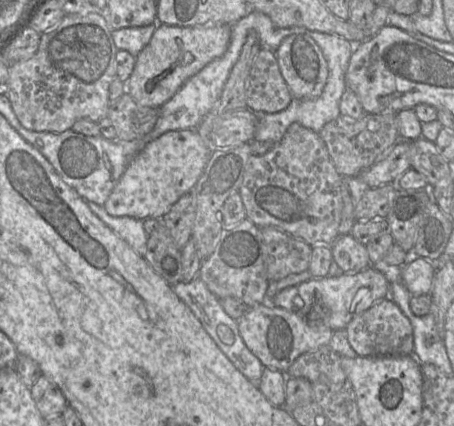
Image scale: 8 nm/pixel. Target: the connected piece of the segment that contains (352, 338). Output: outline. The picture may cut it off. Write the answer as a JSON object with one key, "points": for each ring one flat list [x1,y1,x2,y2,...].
{"points":[[385,298,352,319,345,328,348,342,358,356,412,355,413,329,398,305]]}

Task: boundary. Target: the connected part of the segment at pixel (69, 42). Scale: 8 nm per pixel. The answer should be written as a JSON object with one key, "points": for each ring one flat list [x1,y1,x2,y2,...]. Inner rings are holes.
{"points":[[92,10,88,13,65,14,56,27,40,34,38,49,32,57,8,66,5,95,20,124,31,131,61,133,71,129,78,120,97,123,106,117,110,102,109,86,117,77,117,50,105,20,105,12]]}

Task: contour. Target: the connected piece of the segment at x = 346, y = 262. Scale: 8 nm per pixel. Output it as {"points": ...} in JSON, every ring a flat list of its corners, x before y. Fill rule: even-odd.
{"points":[[350,234,339,235,330,248,334,261,344,273,358,272,371,265,366,246]]}

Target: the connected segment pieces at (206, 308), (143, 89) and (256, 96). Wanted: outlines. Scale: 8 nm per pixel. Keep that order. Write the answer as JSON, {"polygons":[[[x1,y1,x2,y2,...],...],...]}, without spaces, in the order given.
{"polygons":[[[200,277,190,282,178,282,171,285,175,294,190,308,193,314,201,322,202,326,210,337,217,344,219,349,229,358,233,365,259,389,264,365,249,350,244,343,238,328,238,323,232,319,223,309,220,300,207,288]],[[158,23,148,44,135,57,133,71,126,81,126,93,139,105,161,107,190,77,226,52,231,26,208,24,180,27]],[[262,48,248,77,247,108,255,113,276,113,286,109,292,98,281,74,276,53]]]}

